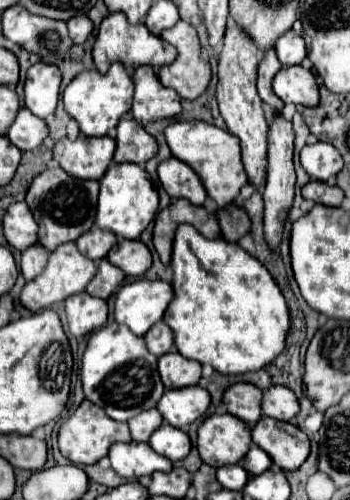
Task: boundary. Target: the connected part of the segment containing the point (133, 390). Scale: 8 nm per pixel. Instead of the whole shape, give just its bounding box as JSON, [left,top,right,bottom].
[80,322,164,422]

